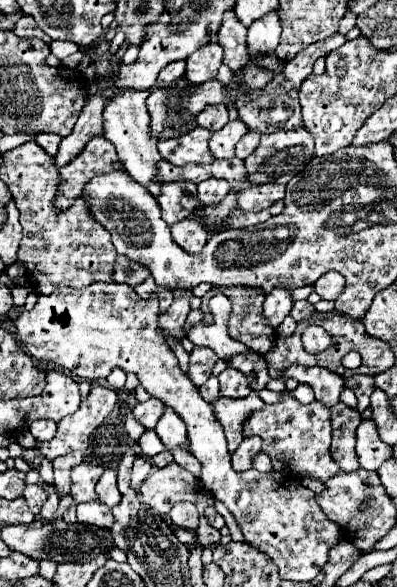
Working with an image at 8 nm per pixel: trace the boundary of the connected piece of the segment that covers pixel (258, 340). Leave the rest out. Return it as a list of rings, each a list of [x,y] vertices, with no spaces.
[[[242,285],[212,287],[202,297],[202,307],[200,307],[202,313],[204,313],[202,323],[210,323],[208,299],[216,293],[224,293],[232,301],[232,315],[230,315],[230,321],[228,321],[230,337],[246,343],[246,347],[250,347],[252,351],[266,355],[276,341],[276,331],[266,327],[266,321],[262,319],[264,293],[254,291],[252,287],[242,287]]]

